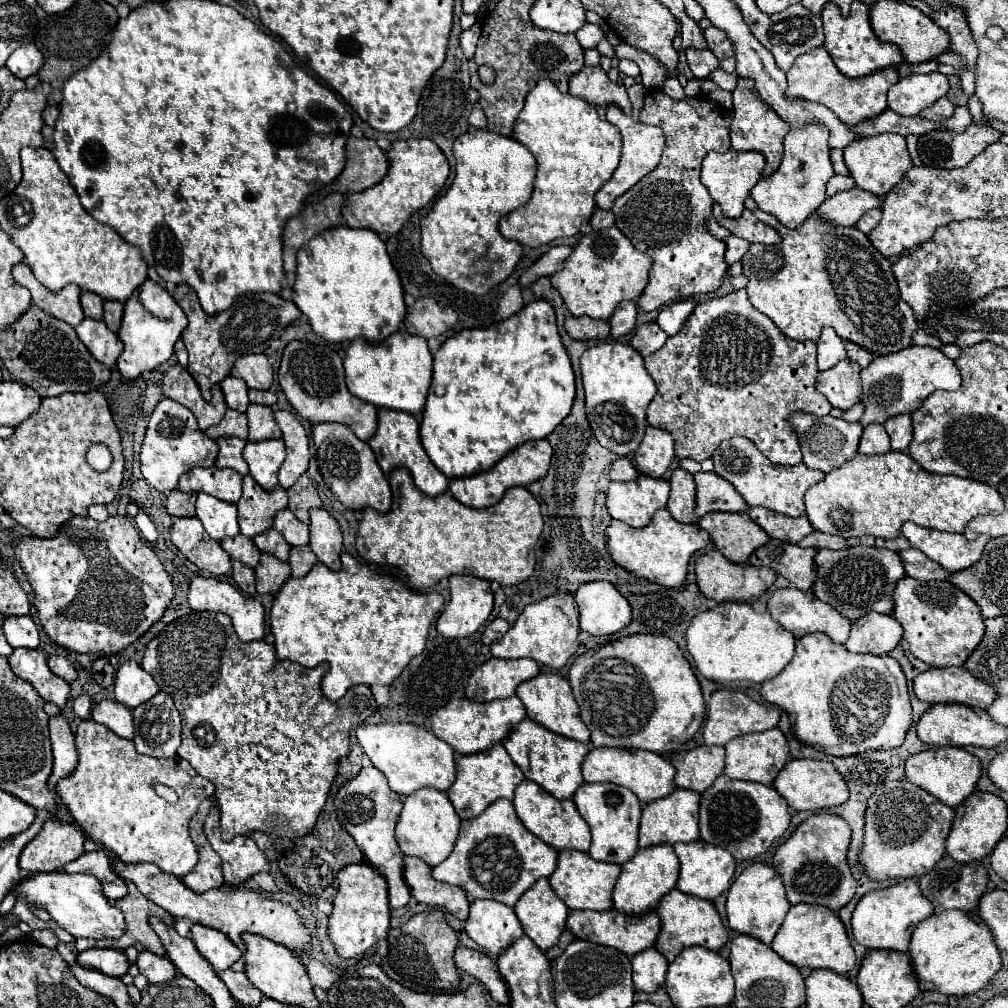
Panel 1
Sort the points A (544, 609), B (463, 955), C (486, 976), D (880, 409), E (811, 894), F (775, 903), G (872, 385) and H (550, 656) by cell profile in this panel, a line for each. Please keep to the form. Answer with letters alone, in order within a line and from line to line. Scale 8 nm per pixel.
A H
B C
D G
E
F

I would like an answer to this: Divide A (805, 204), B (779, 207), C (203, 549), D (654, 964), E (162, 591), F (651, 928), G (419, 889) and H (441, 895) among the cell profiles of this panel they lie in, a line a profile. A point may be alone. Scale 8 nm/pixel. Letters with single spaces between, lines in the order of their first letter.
A B
C
D
E
F
G H

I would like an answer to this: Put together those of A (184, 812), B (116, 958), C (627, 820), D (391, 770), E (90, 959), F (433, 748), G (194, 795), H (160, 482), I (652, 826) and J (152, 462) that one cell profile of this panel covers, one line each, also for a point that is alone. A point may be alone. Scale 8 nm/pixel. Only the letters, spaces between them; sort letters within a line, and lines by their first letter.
A G
B E
C
D F
H J
I

